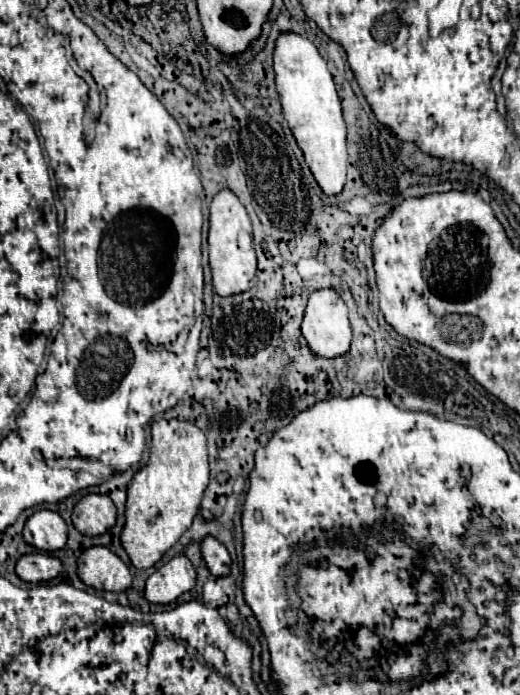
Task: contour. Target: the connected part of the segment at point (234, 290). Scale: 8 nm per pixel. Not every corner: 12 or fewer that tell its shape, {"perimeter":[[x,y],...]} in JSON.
{"perimeter":[[223,189],[209,217],[209,265],[221,297],[257,271],[251,219]]}

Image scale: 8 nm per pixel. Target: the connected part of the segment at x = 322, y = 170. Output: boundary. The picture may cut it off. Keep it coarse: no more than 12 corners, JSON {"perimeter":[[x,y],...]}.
{"perimeter":[[281,33],[283,115],[325,195],[343,191],[345,121],[325,59]]}

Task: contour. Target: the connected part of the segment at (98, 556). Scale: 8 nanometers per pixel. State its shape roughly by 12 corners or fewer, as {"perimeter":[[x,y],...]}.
{"perimeter":[[89,547],[77,563],[93,589],[125,591],[129,567],[107,547]]}

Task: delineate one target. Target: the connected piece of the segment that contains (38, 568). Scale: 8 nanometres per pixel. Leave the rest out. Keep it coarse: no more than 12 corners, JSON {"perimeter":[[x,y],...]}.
{"perimeter":[[31,553],[15,571],[27,583],[55,579],[63,565],[53,555]]}

